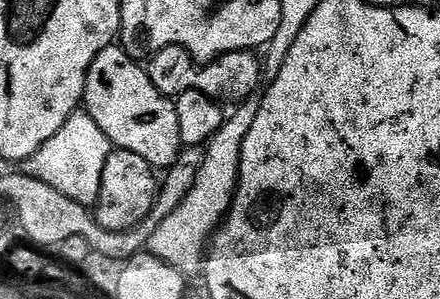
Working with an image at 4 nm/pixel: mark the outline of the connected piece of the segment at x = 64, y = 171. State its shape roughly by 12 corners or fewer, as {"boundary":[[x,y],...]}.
{"boundary":[[78,110],[23,172],[93,206],[110,151]]}

